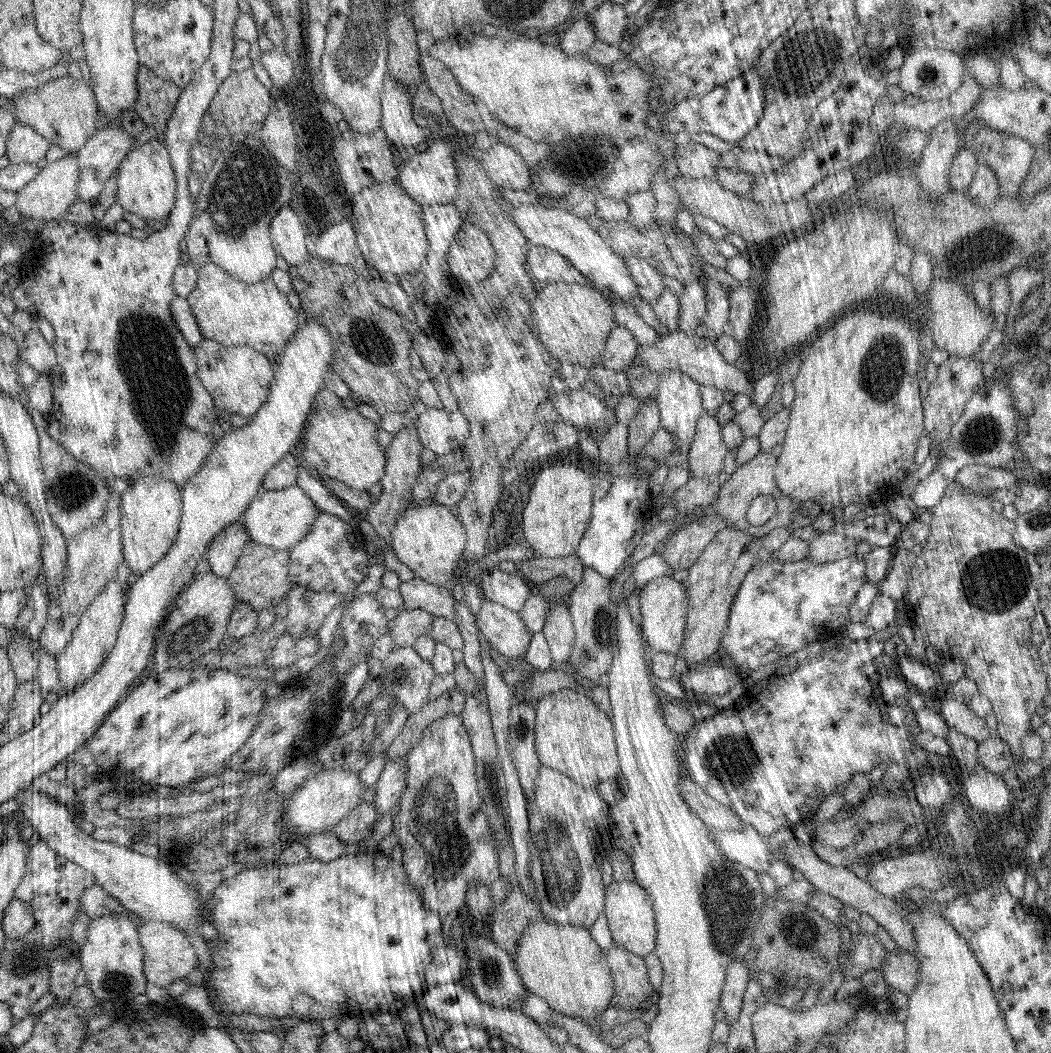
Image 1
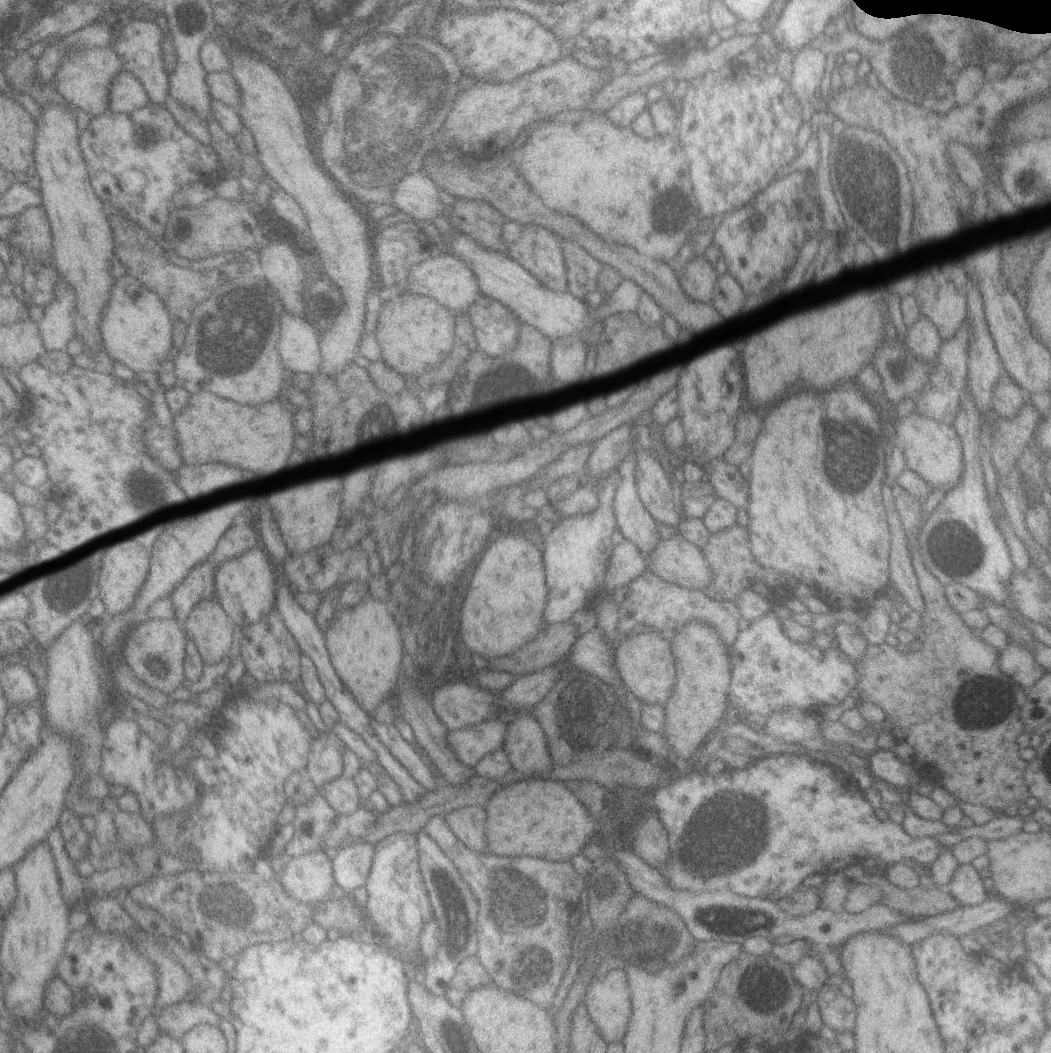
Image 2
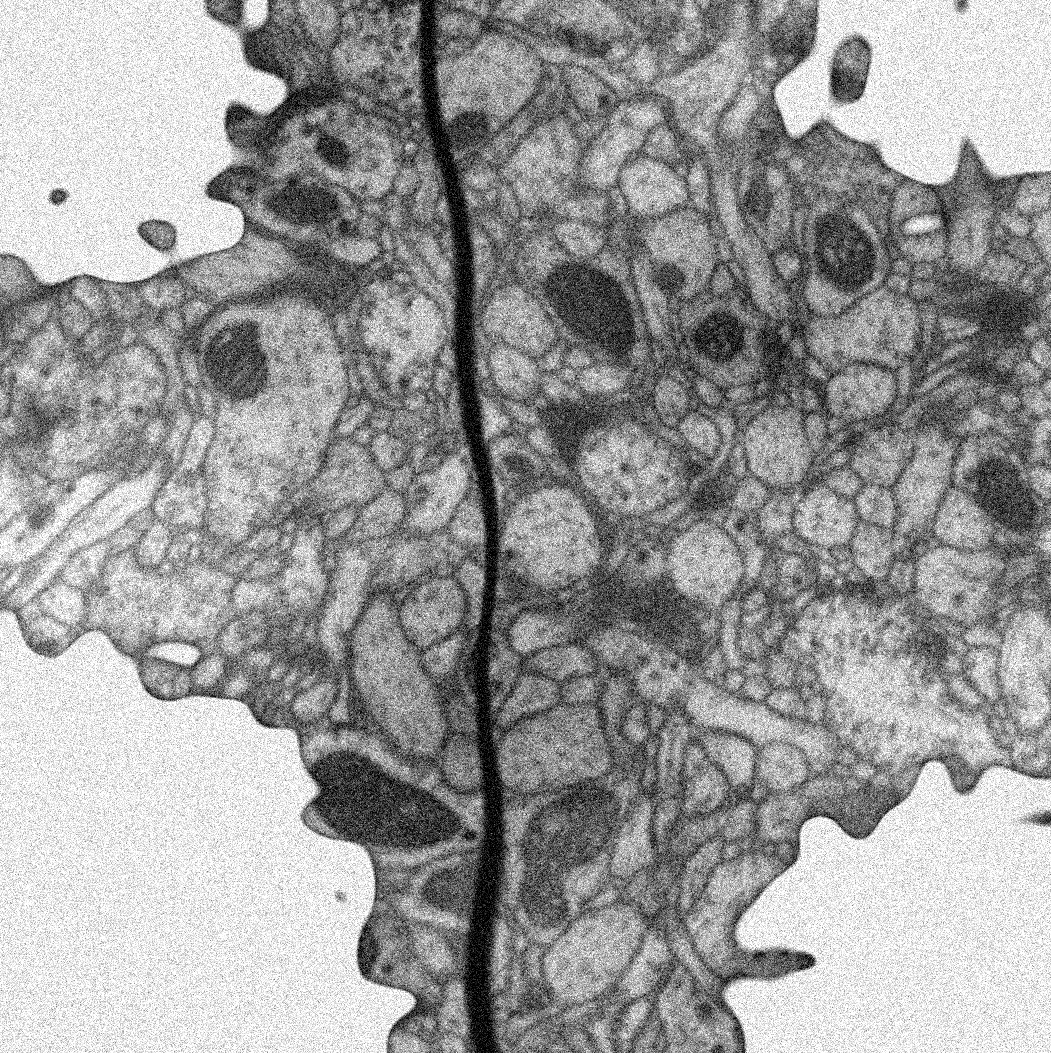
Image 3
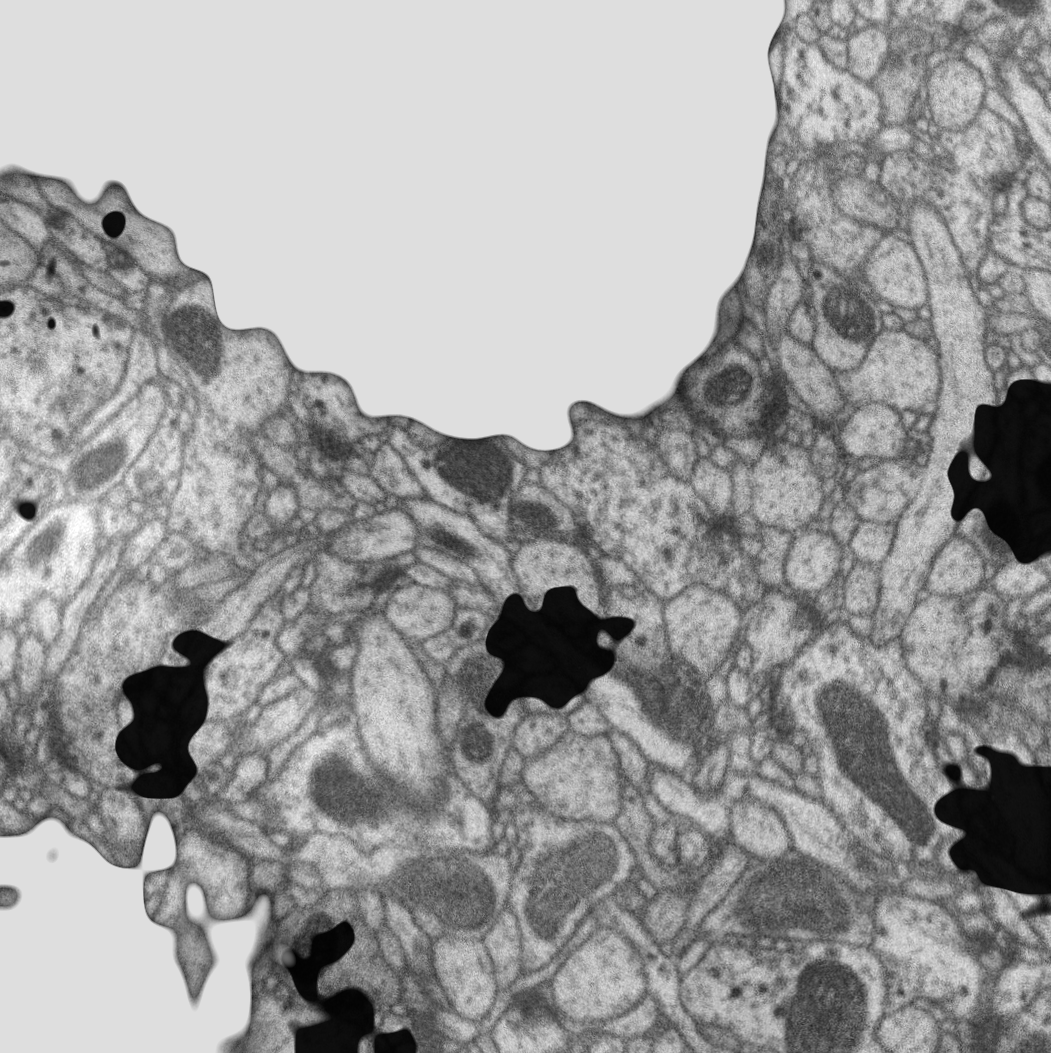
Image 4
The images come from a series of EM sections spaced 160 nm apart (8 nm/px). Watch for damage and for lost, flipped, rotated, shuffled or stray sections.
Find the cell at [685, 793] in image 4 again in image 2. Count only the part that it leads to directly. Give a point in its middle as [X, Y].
[351, 866]

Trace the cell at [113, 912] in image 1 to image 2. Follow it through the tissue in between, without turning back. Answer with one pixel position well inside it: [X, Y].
[175, 1021]

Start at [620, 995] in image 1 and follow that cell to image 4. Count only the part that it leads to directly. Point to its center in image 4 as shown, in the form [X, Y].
[504, 945]

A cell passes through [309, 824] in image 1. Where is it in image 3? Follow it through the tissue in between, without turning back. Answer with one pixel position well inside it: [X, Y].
[784, 769]

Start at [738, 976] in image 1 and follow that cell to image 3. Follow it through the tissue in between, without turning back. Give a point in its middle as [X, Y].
[431, 949]

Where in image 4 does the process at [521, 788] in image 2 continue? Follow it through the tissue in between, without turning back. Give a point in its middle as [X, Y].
[583, 779]

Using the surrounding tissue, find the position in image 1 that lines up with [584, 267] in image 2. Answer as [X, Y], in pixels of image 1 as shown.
[553, 173]

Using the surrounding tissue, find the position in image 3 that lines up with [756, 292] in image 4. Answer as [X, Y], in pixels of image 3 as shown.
[741, 244]

